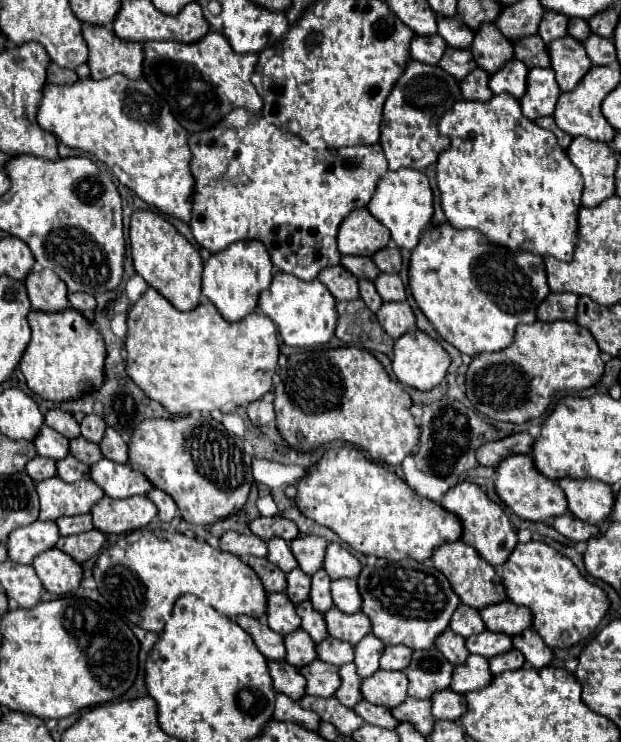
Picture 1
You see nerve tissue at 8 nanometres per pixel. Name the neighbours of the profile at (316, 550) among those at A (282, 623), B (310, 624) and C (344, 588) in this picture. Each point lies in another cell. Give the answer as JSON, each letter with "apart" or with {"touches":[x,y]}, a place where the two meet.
{"A":"apart","B":"apart","C":"apart"}

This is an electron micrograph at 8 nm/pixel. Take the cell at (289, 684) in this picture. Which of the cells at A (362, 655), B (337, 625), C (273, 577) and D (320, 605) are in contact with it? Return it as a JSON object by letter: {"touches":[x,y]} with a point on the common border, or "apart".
{"A":"apart","B":"apart","C":"apart","D":"apart"}

